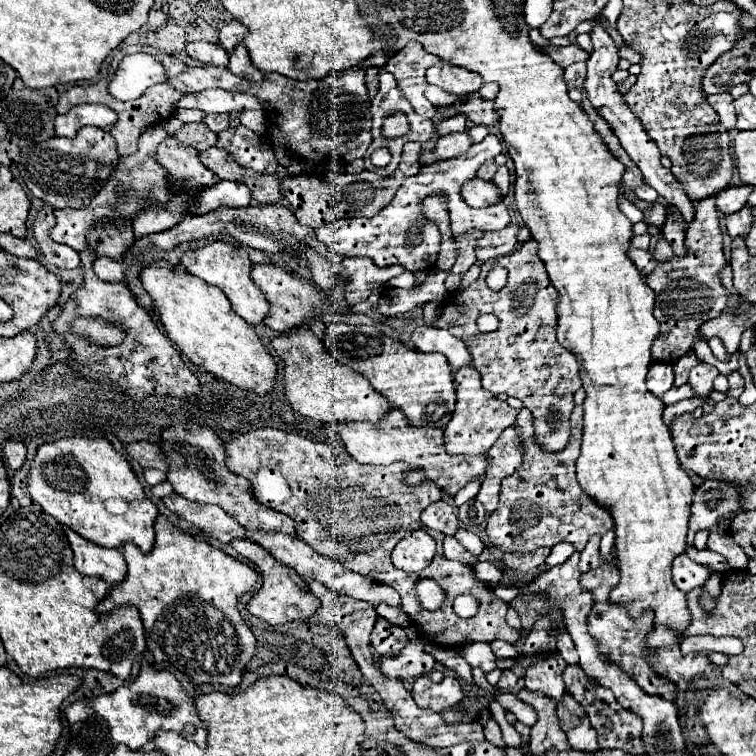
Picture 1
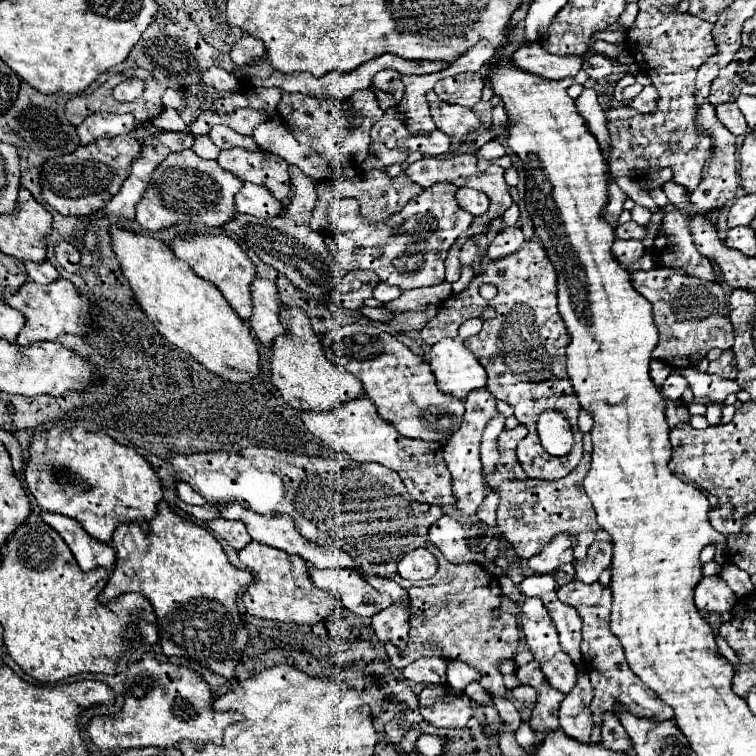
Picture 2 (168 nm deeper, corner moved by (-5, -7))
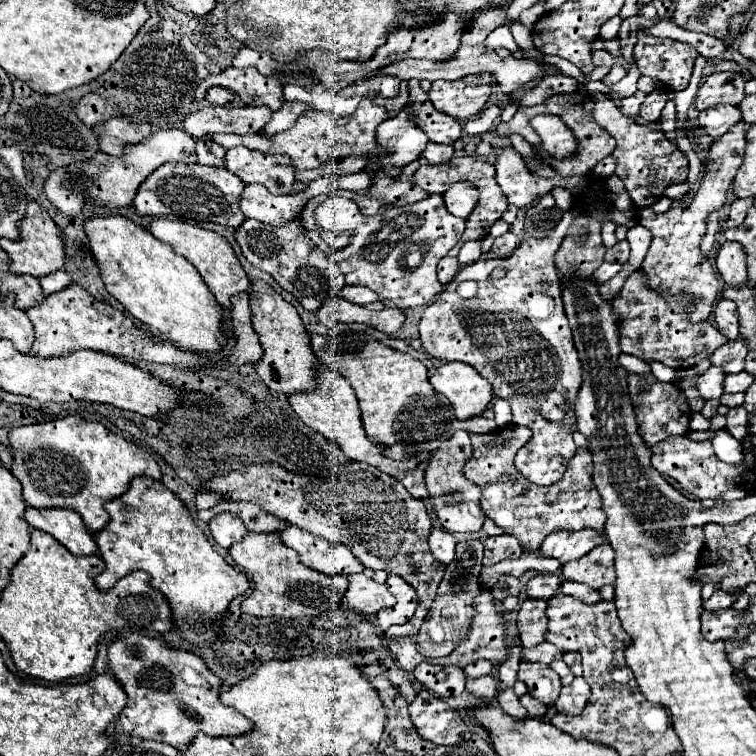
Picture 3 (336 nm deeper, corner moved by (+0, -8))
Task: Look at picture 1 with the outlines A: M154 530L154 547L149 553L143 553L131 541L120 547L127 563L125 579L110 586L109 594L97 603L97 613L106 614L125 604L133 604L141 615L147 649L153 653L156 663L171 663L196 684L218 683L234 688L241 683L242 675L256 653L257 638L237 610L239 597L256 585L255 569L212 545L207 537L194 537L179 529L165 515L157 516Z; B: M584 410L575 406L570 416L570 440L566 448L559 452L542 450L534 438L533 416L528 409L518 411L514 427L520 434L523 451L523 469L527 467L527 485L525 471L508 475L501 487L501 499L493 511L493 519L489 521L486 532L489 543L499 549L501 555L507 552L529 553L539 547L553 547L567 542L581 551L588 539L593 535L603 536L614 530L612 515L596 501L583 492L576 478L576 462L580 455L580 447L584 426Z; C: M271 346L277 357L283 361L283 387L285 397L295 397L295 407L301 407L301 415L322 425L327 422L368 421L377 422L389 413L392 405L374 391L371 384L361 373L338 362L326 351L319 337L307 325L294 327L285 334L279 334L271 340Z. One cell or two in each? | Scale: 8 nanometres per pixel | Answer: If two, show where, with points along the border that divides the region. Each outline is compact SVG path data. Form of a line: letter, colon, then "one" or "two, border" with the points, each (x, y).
A: one
B: one
C: one

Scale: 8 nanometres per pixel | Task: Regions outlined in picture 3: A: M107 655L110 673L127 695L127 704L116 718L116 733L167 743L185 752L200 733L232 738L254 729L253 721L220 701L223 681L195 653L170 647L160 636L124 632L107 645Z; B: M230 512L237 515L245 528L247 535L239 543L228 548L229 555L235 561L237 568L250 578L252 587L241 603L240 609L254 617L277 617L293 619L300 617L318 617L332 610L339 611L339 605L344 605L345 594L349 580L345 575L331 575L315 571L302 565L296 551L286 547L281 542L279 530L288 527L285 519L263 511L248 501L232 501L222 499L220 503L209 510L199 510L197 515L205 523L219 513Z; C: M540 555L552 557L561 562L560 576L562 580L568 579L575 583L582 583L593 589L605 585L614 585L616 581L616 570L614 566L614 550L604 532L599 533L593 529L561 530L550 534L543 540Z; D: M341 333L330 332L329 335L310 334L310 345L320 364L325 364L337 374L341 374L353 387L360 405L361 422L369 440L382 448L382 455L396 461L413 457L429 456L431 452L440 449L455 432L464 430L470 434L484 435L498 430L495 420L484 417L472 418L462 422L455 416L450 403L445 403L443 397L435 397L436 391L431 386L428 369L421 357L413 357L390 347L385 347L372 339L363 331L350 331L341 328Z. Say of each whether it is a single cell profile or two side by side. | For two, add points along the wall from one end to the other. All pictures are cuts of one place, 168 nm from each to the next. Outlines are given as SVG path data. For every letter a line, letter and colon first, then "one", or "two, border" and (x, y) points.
A: one
B: two, border (247, 532), (270, 532), (272, 530), (277, 532)
C: two, border (607, 543), (598, 544), (586, 554), (574, 560), (569, 560), (562, 566)
D: one

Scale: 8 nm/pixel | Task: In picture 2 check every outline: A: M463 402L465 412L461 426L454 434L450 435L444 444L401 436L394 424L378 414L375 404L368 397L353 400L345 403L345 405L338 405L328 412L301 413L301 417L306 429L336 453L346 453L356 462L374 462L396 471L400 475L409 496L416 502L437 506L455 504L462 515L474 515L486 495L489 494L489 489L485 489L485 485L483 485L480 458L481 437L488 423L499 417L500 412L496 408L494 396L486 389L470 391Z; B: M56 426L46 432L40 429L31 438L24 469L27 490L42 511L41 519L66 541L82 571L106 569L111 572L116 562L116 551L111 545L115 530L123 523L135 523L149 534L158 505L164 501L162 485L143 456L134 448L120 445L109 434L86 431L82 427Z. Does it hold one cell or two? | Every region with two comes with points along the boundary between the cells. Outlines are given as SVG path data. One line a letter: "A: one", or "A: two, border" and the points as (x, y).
A: two, border (443, 444), (443, 458), (451, 475), (453, 494), (457, 499), (455, 504)
B: two, border (42, 511), (68, 515), (88, 534), (99, 541), (110, 544)

